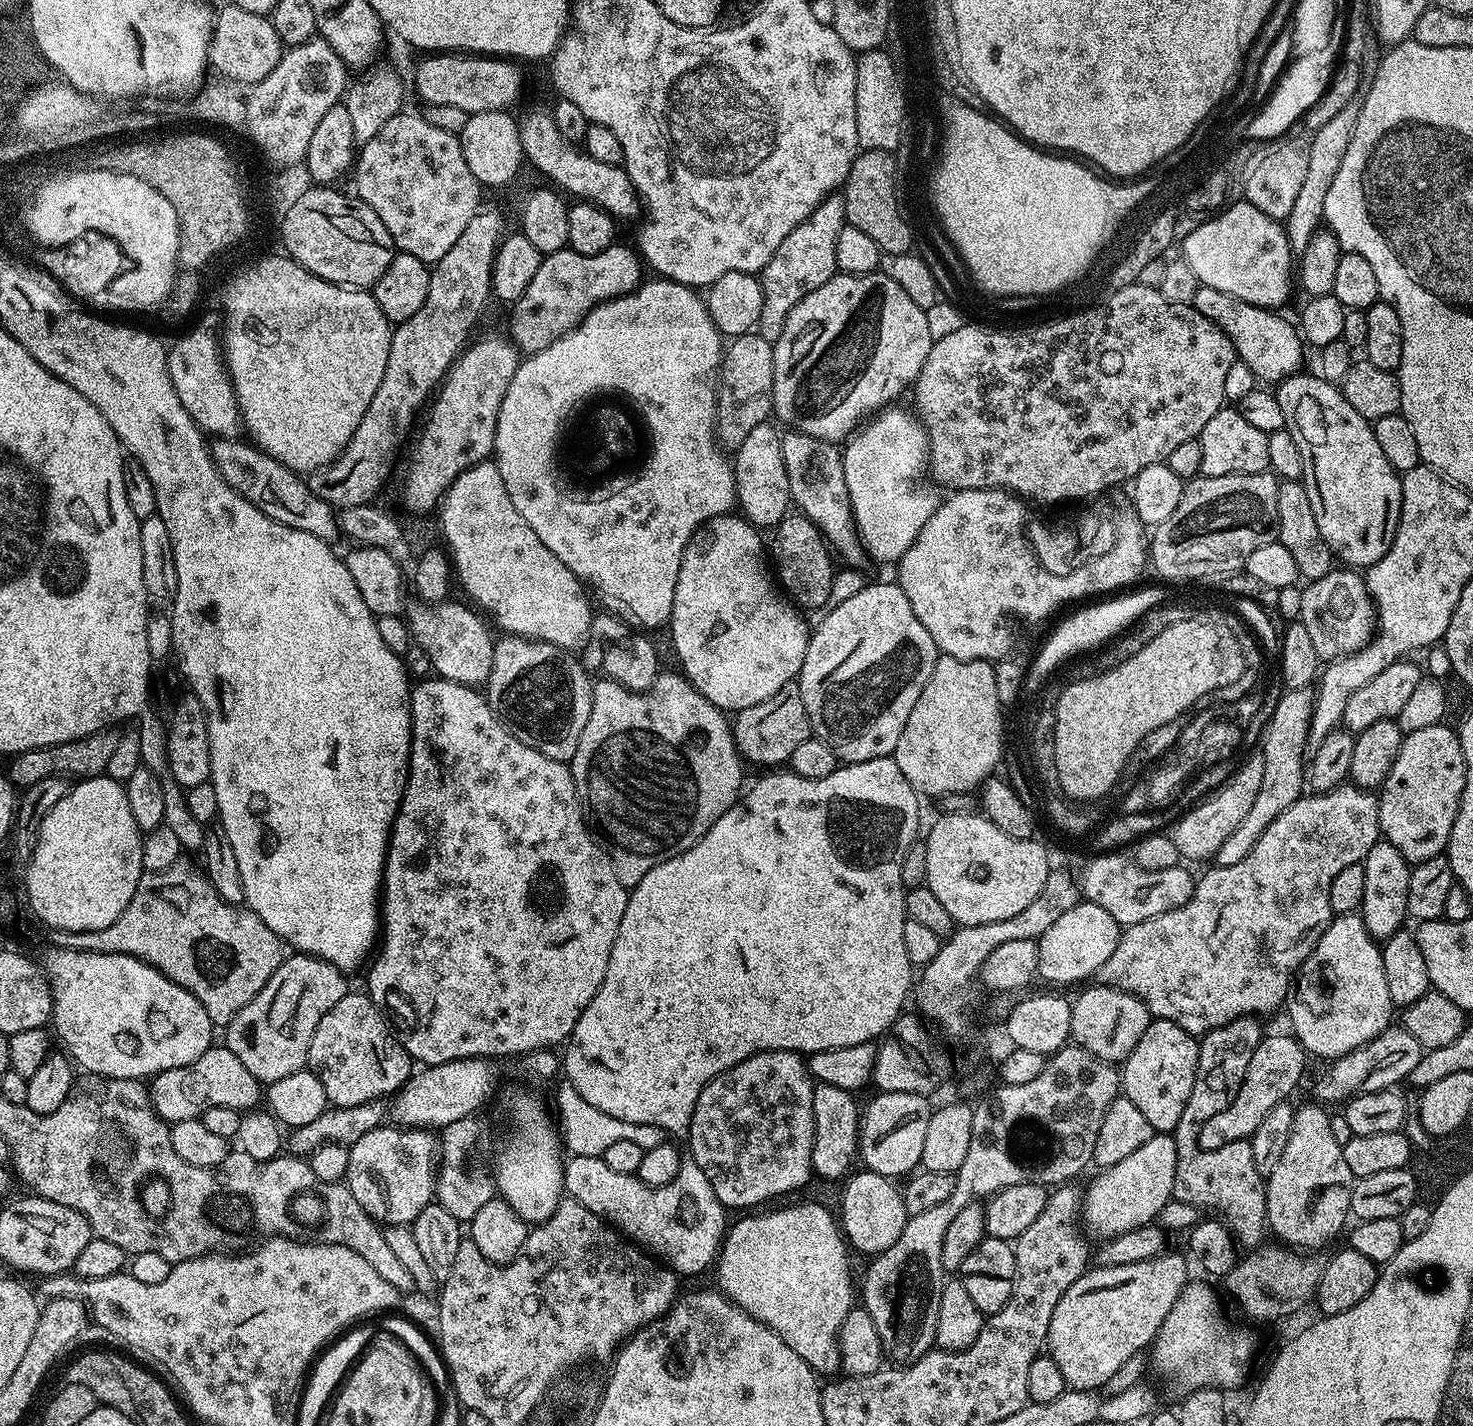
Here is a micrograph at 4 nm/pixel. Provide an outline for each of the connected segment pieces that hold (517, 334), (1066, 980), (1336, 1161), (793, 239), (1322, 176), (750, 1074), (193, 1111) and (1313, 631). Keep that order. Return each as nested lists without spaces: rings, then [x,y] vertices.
[[[613,242],[602,254],[583,256],[571,250],[547,253],[538,266],[538,274],[526,286],[526,294],[515,301],[512,312],[510,339],[521,353],[531,354],[550,346],[570,329],[584,321],[591,308],[602,302],[625,296],[642,283],[642,260],[635,247],[627,248],[621,242]]]
[[[1081,902],[1079,904],[1076,904],[1073,906],[1070,910],[1066,910],[1066,914],[1062,914],[1062,918],[1058,918],[1054,922],[1054,926],[1050,926],[1050,930],[1046,930],[1040,937],[1038,938],[1039,943],[1039,956],[1038,956],[1038,976],[1039,979],[1042,981],[1049,980],[1049,985],[1052,986],[1060,986],[1056,984],[1080,984],[1083,985],[1085,982],[1083,980],[1088,980],[1097,975],[1099,973],[1099,970],[1102,966],[1106,966],[1106,960],[1110,958],[1110,954],[1114,954],[1114,946],[1118,946],[1118,942],[1120,941],[1120,934],[1122,931],[1122,925],[1119,924],[1118,921],[1116,921],[1114,918],[1110,918],[1110,913],[1108,913],[1106,910],[1102,910],[1102,906],[1094,906],[1093,904],[1087,903],[1087,902]]]
[[[1319,1103],[1299,1105],[1294,1114],[1294,1126],[1290,1126],[1290,1138],[1286,1142],[1286,1150],[1282,1150],[1282,1158],[1274,1166],[1272,1172],[1267,1173],[1266,1187],[1266,1214],[1267,1227],[1281,1245],[1292,1250],[1316,1250],[1324,1248],[1340,1231],[1345,1231],[1344,1223],[1350,1220],[1352,1207],[1350,1194],[1354,1177],[1350,1166],[1346,1166],[1344,1145],[1334,1138],[1334,1130],[1330,1130],[1332,1116],[1327,1107]]]
[[[831,194],[819,204],[790,234],[782,241],[782,246],[774,250],[774,258],[766,262],[763,272],[759,273],[762,286],[762,314],[758,325],[758,334],[762,338],[775,342],[782,338],[782,330],[786,330],[786,318],[806,294],[818,290],[830,278],[837,275],[838,269],[838,234],[846,226],[844,219],[844,197]]]
[[[1359,99],[1352,100],[1351,104],[1345,107],[1337,116],[1325,126],[1322,126],[1313,133],[1309,141],[1310,159],[1306,170],[1305,181],[1302,182],[1302,191],[1297,195],[1297,201],[1287,220],[1285,221],[1285,232],[1290,242],[1291,252],[1295,259],[1298,259],[1306,252],[1310,244],[1310,238],[1319,231],[1323,223],[1327,191],[1334,182],[1334,176],[1342,164],[1343,155],[1350,144],[1357,126],[1358,114],[1361,112],[1362,102]]]
[[[757,1052],[755,1056],[746,1058],[738,1066],[734,1066],[730,1070],[726,1070],[722,1074],[718,1074],[712,1081],[707,1084],[706,1087],[702,1090],[702,1094],[698,1094],[698,1102],[694,1106],[694,1114],[692,1115],[692,1121],[688,1127],[688,1134],[686,1137],[686,1143],[688,1143],[688,1152],[690,1157],[694,1160],[698,1166],[704,1168],[705,1174],[710,1182],[713,1184],[714,1193],[717,1195],[717,1198],[720,1199],[720,1203],[724,1205],[725,1209],[732,1210],[732,1208],[748,1208],[744,1210],[752,1210],[755,1204],[760,1204],[763,1200],[772,1200],[775,1196],[784,1196],[787,1192],[792,1192],[795,1188],[800,1188],[808,1179],[813,1179],[814,1173],[812,1170],[812,1151],[814,1150],[814,1081],[812,1079],[812,1074],[808,1070],[808,1066],[805,1060],[805,1057],[798,1052]]]
[[[213,1046],[194,1062],[174,1070],[159,1072],[150,1080],[150,1103],[162,1120],[194,1120],[203,1117],[210,1106],[230,1106],[235,1112],[245,1113],[255,1109],[262,1100],[260,1081],[238,1062],[237,1056],[227,1046]]]
[[[1340,566],[1322,578],[1307,581],[1302,588],[1302,610],[1298,622],[1306,626],[1321,661],[1340,660],[1362,650],[1372,641],[1377,627],[1376,605],[1372,603],[1364,576],[1359,571]]]

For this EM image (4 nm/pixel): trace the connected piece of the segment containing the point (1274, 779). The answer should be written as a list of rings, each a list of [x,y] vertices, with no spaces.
[[[1311,687],[1290,688],[1283,693],[1285,696],[1272,708],[1272,717],[1264,728],[1264,745],[1262,751],[1266,762],[1266,774],[1262,774],[1262,787],[1254,797],[1254,806],[1246,818],[1242,818],[1242,826],[1222,842],[1222,848],[1214,857],[1215,867],[1234,866],[1234,862],[1242,862],[1250,850],[1254,850],[1254,842],[1262,838],[1266,826],[1282,814],[1294,802],[1299,800],[1306,788],[1306,753],[1309,751],[1308,731],[1310,730],[1310,718],[1312,717],[1312,702],[1314,692]]]

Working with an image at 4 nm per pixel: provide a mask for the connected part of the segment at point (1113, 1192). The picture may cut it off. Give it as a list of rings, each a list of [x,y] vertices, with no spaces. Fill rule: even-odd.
[[[1153,1134],[1146,1146],[1138,1146],[1134,1154],[1122,1158],[1122,1162],[1114,1162],[1114,1166],[1097,1171],[1088,1192],[1082,1196],[1082,1224],[1093,1237],[1100,1236],[1101,1241],[1114,1238],[1118,1234],[1126,1234],[1126,1230],[1134,1230],[1143,1224],[1153,1223],[1159,1217],[1162,1206],[1172,1199],[1174,1190],[1174,1170],[1176,1169],[1176,1137],[1172,1134]]]

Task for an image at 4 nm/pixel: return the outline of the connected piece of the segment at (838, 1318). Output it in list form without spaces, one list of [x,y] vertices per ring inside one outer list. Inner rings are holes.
[[[796,1204],[793,1208],[780,1208],[777,1212],[764,1212],[761,1216],[752,1215],[756,1214],[745,1215],[748,1216],[745,1220],[740,1220],[733,1228],[731,1225],[727,1229],[722,1247],[718,1252],[718,1265],[720,1264],[719,1291],[735,1302],[743,1312],[750,1314],[770,1330],[774,1330],[774,1334],[778,1334],[778,1338],[782,1338],[782,1342],[786,1342],[786,1346],[790,1346],[790,1350],[794,1350],[794,1354],[798,1354],[803,1358],[812,1367],[813,1372],[817,1374],[823,1374],[823,1372],[839,1373],[841,1371],[840,1328],[846,1322],[846,1318],[854,1306],[854,1300],[852,1300],[852,1272],[848,1269],[849,1249],[846,1247],[846,1240],[842,1235],[842,1228],[837,1217],[833,1213],[831,1216],[820,1204]]]

